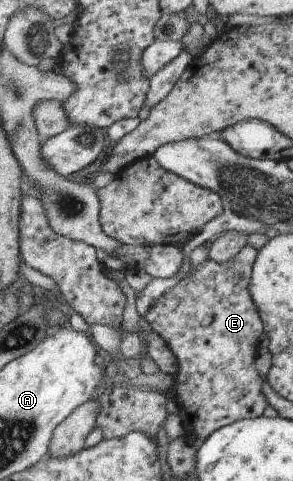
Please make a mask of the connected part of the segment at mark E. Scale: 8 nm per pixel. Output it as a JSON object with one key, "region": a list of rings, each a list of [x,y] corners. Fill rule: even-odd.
{"region":[[[247,244],[233,259],[226,263],[213,261],[213,259],[207,257],[200,266],[198,265],[191,269],[189,277],[183,279],[183,281],[180,281],[173,288],[163,294],[143,315],[144,319],[153,329],[153,332],[167,341],[171,351],[175,353],[175,357],[177,357],[177,361],[179,361],[179,373],[177,373],[175,378],[175,387],[173,392],[179,400],[179,415],[183,427],[185,428],[185,431],[191,433],[191,435],[194,435],[197,438],[196,442],[198,444],[202,444],[212,435],[213,432],[231,425],[236,421],[263,417],[265,410],[269,407],[267,399],[265,399],[265,395],[263,395],[263,383],[265,383],[267,377],[259,375],[259,371],[257,371],[257,367],[255,367],[257,353],[259,353],[259,337],[261,337],[263,332],[265,332],[264,321],[261,319],[260,309],[257,307],[256,301],[253,299],[252,290],[249,289],[249,285],[252,284],[252,273],[257,261],[258,253],[258,249],[255,249],[253,245]]]}

